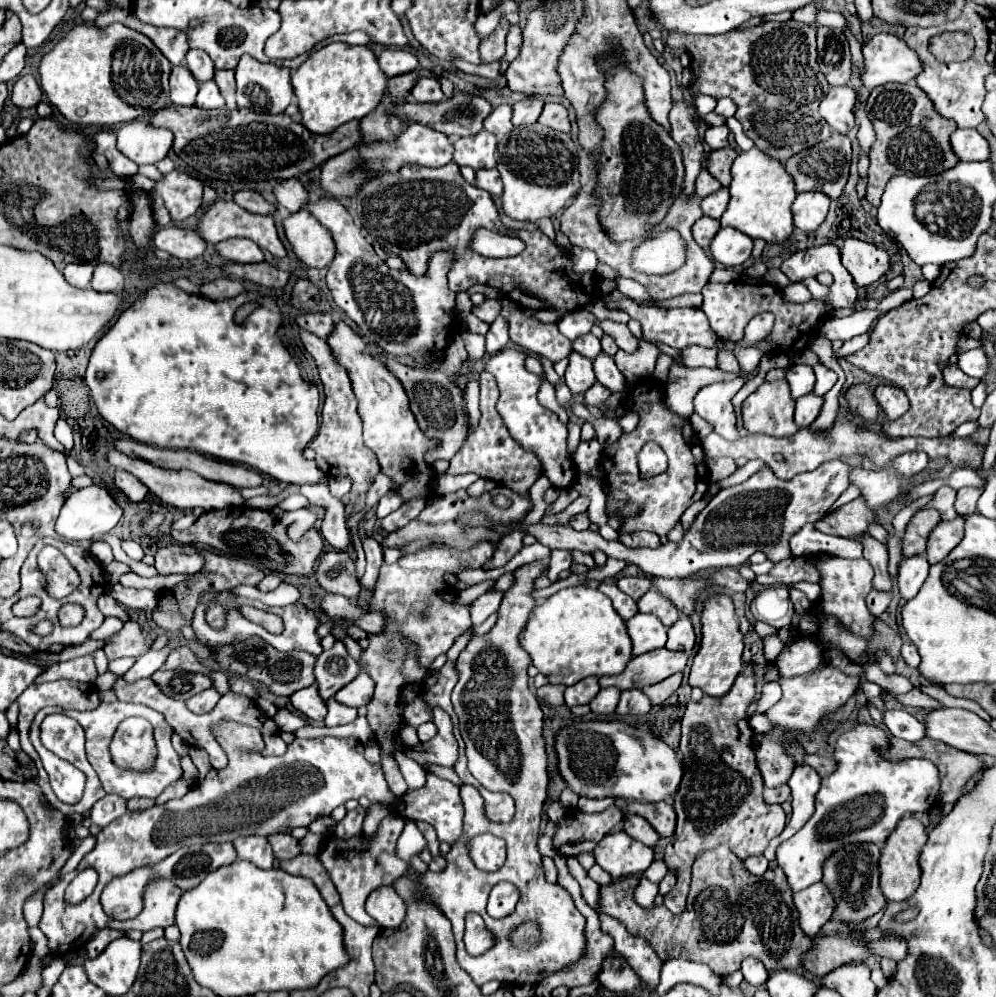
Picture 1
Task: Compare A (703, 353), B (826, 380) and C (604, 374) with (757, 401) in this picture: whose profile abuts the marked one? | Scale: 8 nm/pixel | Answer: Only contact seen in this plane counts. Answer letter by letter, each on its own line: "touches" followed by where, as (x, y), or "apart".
A: apart
B: apart
C: apart

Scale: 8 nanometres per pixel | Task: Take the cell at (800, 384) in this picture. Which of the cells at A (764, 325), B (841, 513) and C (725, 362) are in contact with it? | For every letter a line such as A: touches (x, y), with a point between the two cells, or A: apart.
A: apart
B: apart
C: apart

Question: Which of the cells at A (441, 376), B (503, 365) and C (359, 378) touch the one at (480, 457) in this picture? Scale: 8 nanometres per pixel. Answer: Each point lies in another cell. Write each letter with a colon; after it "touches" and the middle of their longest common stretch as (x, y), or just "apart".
A: touches (459, 449)
B: touches (505, 425)
C: touches (430, 474)

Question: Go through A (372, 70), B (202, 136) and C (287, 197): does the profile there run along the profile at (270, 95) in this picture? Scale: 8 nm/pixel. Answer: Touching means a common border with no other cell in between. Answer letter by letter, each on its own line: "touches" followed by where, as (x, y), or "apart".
A: touches (291, 86)
B: touches (260, 112)
C: apart

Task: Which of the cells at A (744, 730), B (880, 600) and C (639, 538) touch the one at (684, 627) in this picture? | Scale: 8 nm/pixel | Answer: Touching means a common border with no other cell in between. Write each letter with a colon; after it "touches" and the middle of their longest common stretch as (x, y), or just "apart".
A: apart
B: apart
C: apart

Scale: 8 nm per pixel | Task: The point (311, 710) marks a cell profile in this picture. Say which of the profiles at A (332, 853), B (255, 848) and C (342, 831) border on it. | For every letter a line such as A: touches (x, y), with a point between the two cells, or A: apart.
A: apart
B: apart
C: apart

